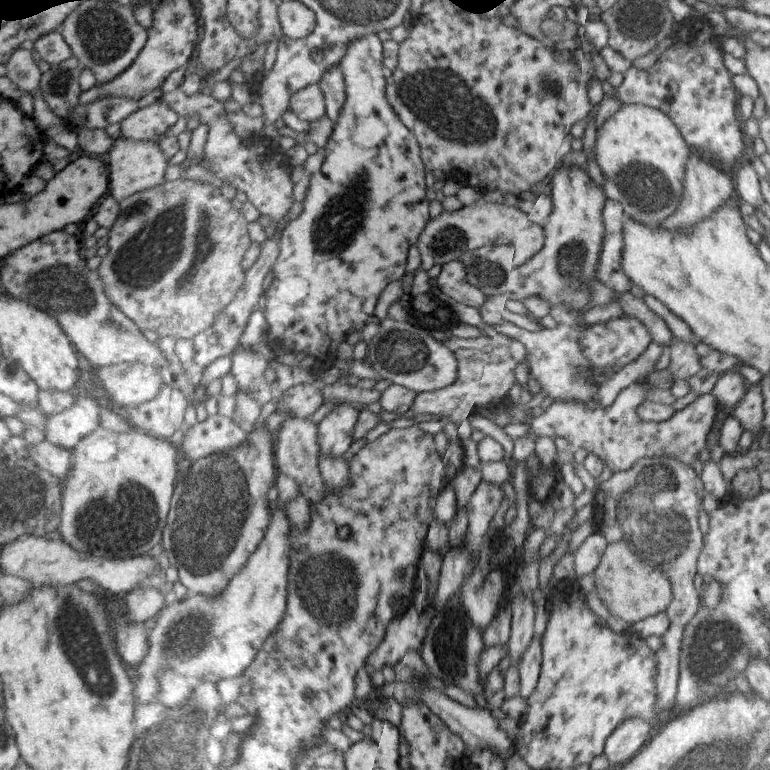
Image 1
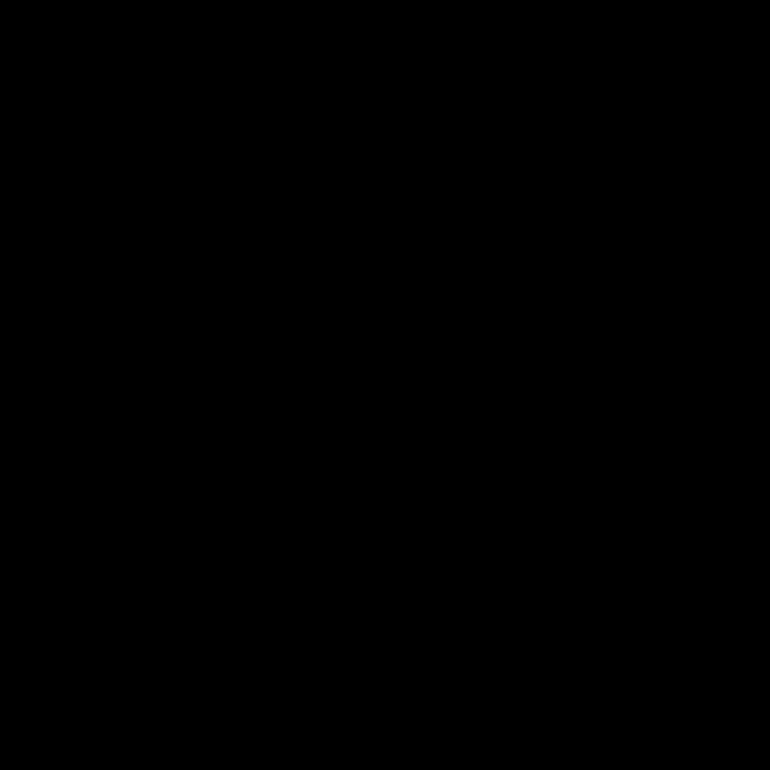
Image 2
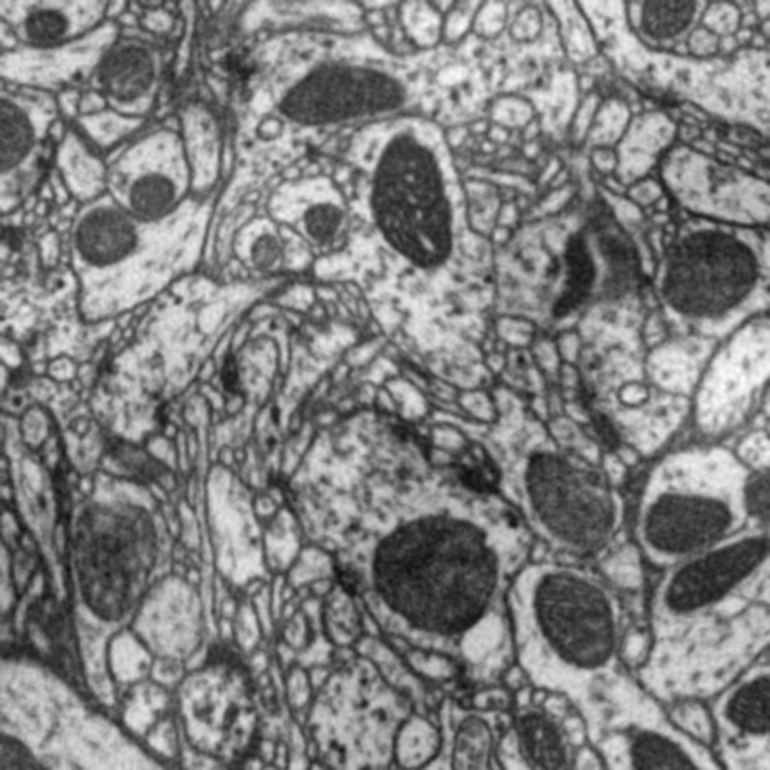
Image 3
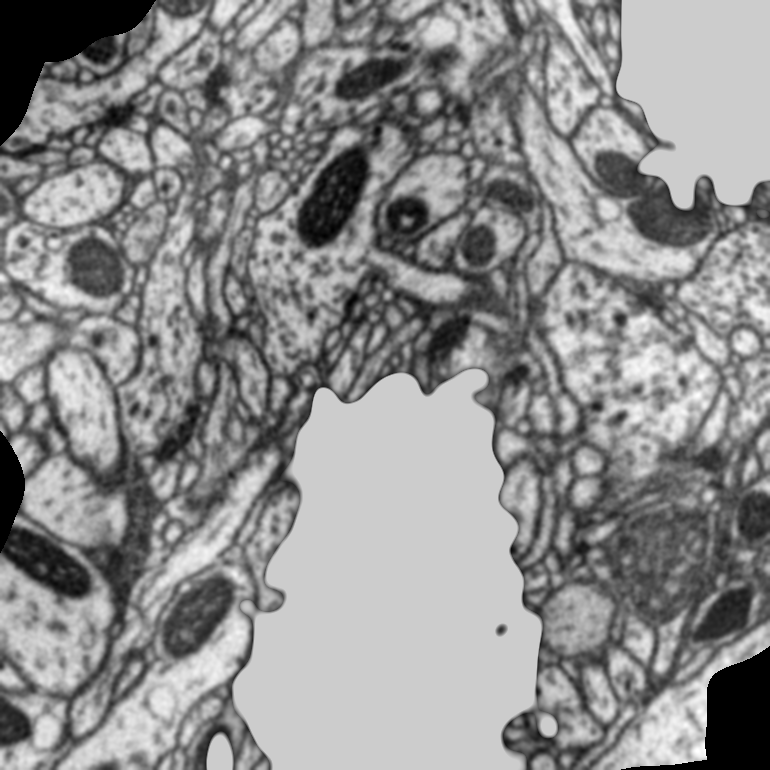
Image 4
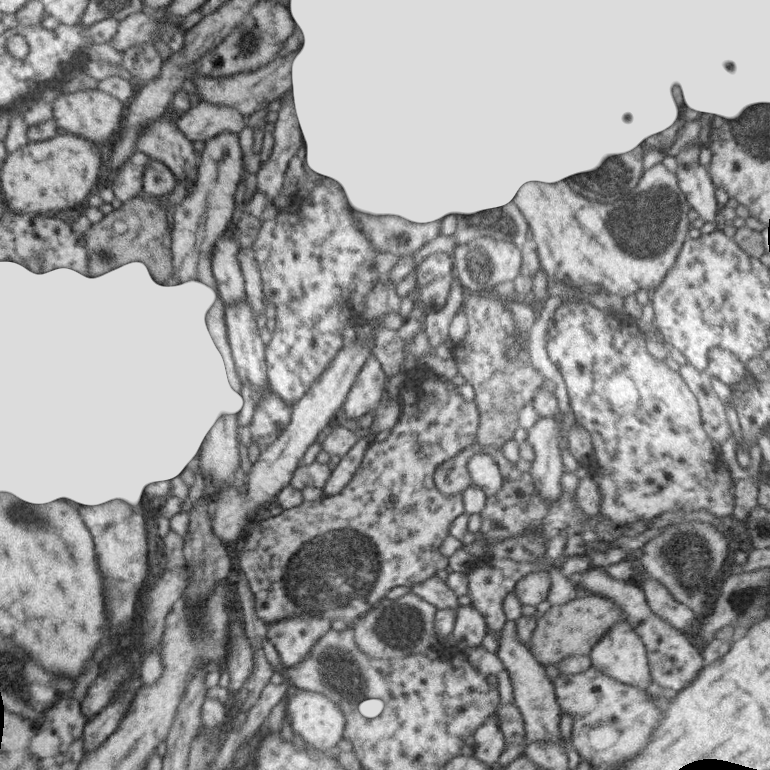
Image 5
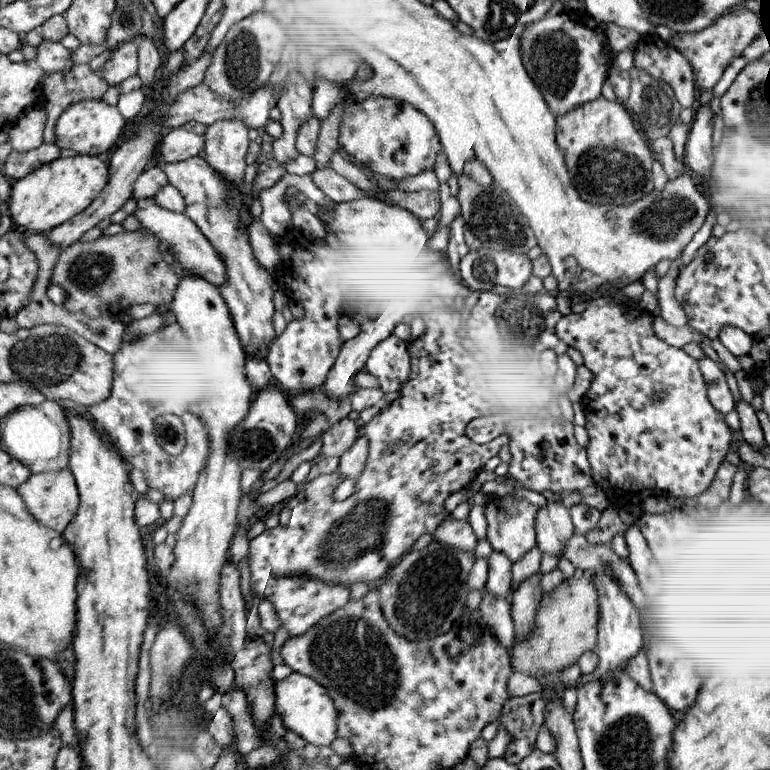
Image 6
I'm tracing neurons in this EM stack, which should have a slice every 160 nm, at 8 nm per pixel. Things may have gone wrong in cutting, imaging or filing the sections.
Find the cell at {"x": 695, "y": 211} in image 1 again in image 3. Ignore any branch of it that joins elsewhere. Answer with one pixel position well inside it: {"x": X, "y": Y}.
{"x": 83, "y": 171}

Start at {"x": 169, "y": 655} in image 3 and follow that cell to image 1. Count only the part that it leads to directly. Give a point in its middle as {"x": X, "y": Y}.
{"x": 623, "y": 582}

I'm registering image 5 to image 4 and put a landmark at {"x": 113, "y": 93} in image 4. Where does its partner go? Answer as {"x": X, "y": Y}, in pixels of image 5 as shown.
{"x": 84, "y": 50}

